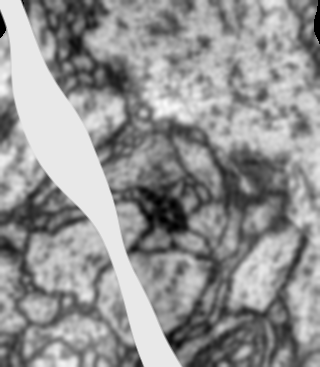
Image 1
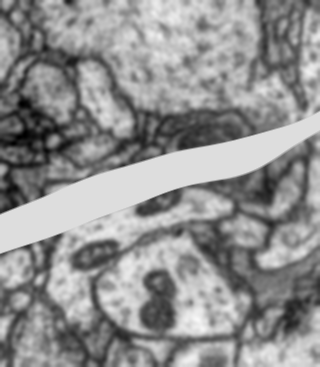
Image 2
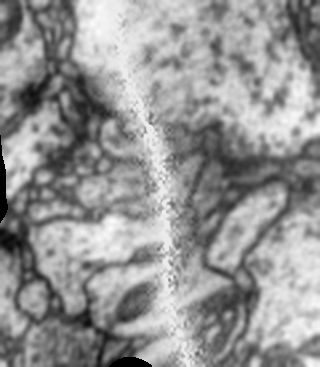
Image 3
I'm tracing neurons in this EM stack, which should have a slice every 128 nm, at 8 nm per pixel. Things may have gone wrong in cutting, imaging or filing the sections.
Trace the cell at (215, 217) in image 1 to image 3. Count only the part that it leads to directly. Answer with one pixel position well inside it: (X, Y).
(182, 181)

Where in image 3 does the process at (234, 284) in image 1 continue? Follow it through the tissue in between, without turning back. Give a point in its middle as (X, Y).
(242, 228)

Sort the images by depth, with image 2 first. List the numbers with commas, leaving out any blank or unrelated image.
2, 3, 1

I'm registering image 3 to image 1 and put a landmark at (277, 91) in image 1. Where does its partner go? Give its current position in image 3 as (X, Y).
(275, 87)

